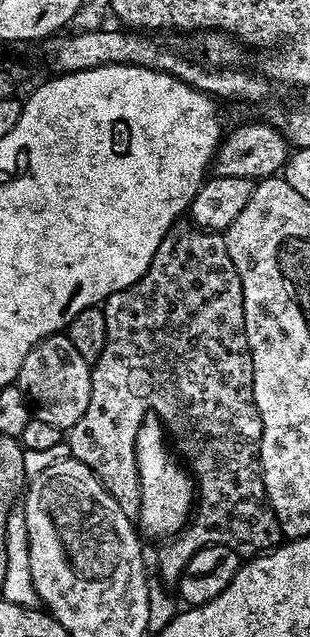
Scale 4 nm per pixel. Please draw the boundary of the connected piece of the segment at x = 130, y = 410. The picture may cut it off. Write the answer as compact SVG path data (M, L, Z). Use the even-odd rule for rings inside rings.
M183 224L173 226L162 240L162 244L158 244L158 252L154 252L154 260L150 260L148 271L130 288L114 292L103 303L102 309L106 316L106 348L102 348L102 356L91 367L92 391L90 392L90 404L86 408L86 412L82 412L82 416L66 434L67 444L72 449L72 457L77 458L82 464L86 464L96 475L97 480L106 488L106 492L112 497L113 502L118 504L118 508L122 508L122 512L126 512L128 518L136 520L140 516L140 477L138 476L138 464L136 463L136 437L142 420L147 414L151 412L160 417L160 421L164 423L179 457L186 463L187 469L198 487L198 497L194 502L194 513L188 525L179 534L167 539L161 545L164 547L156 554L156 566L160 569L161 576L166 581L172 582L172 584L179 583L190 556L194 556L194 552L198 552L204 546L225 546L239 554L241 559L247 560L279 546L282 541L280 525L266 496L264 473L260 470L262 420L258 408L254 404L252 353L248 347L246 332L244 331L244 301L242 300L240 277L234 268L234 260L230 260L228 244L223 233L188 226L183 226Z

